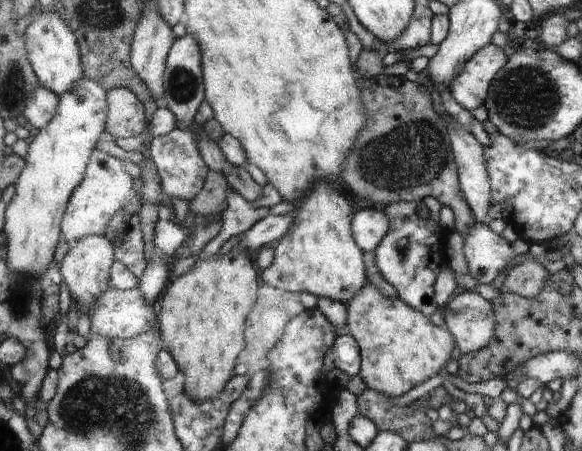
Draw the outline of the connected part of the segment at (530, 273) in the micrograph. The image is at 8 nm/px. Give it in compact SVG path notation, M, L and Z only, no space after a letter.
M526 260L517 262L506 274L503 289L508 293L522 295L524 298L534 298L542 292L546 278L550 272L538 261Z

